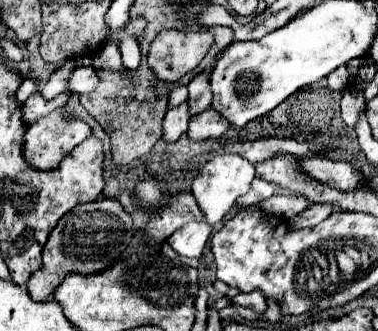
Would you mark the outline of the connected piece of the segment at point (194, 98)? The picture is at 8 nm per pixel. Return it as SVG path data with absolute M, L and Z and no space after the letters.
M203 71L191 79L189 87L189 111L197 115L211 107L211 87L209 87L209 71Z

